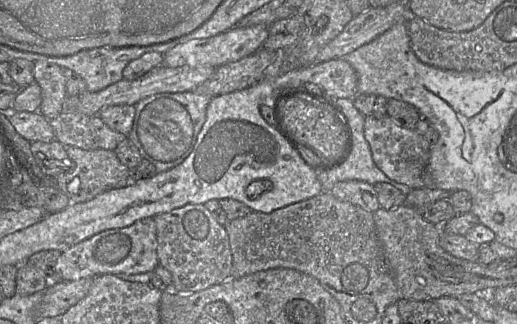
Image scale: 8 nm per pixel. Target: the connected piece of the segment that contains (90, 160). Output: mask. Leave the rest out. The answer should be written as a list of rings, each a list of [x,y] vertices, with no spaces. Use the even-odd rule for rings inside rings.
[[[73,146],[65,148],[75,167],[72,172],[59,174],[56,177],[56,187],[69,198],[71,203],[89,201],[105,191],[123,188],[132,181],[132,172],[120,162],[115,151],[99,148],[84,150]]]

